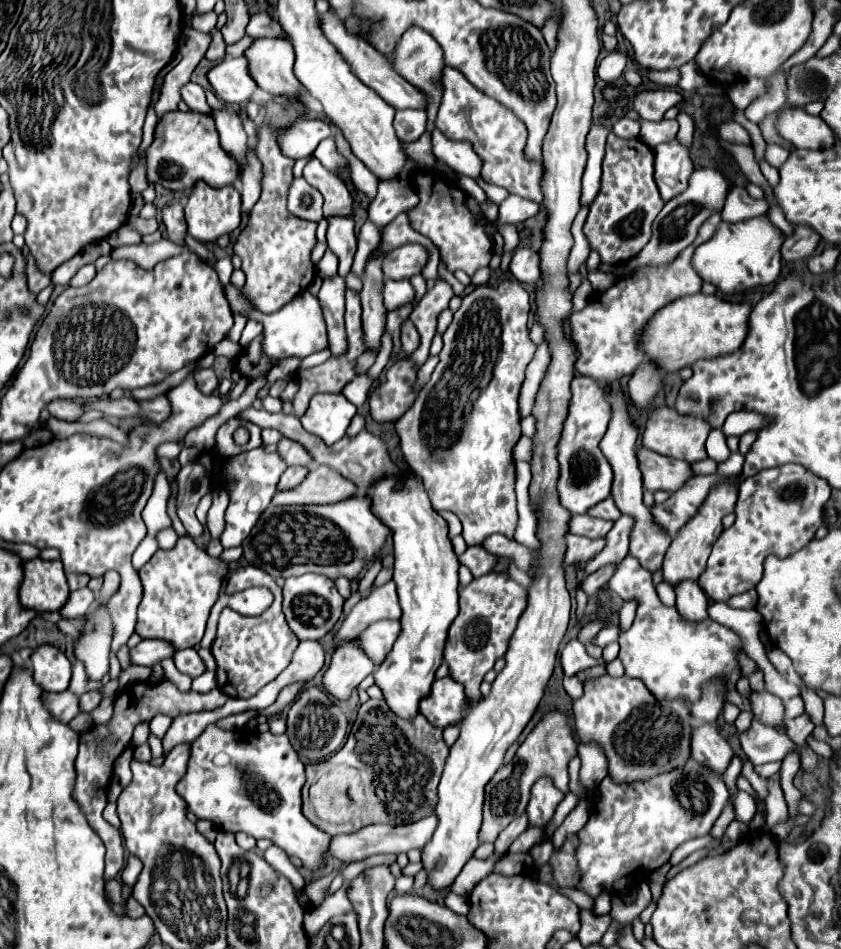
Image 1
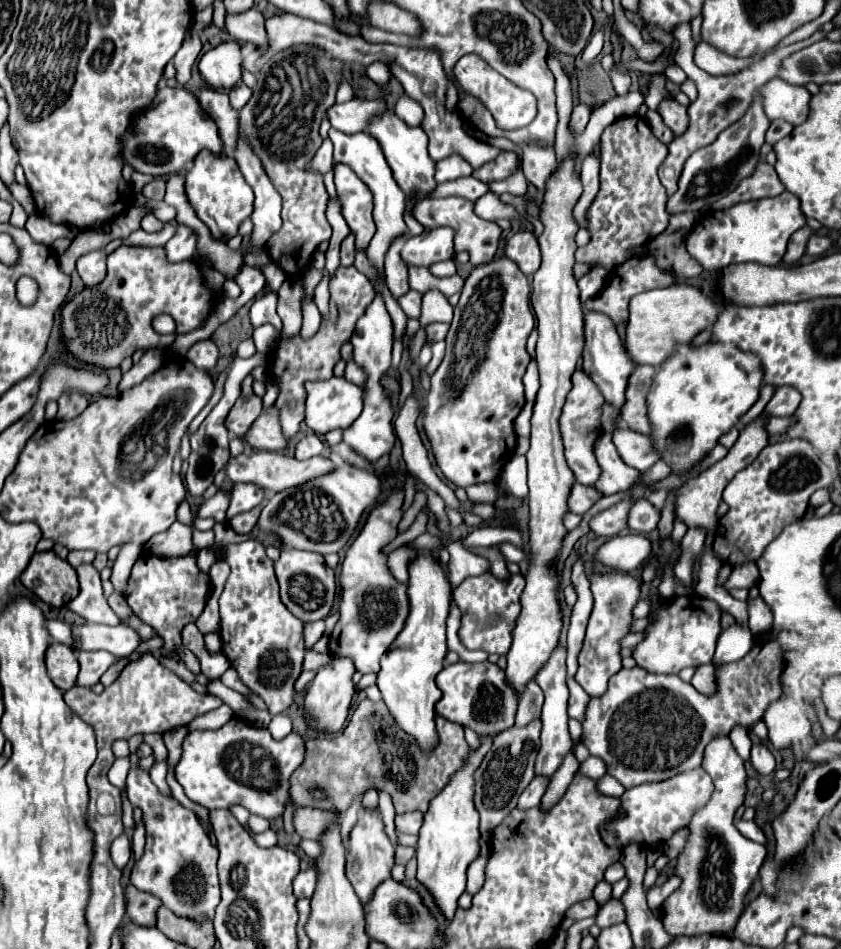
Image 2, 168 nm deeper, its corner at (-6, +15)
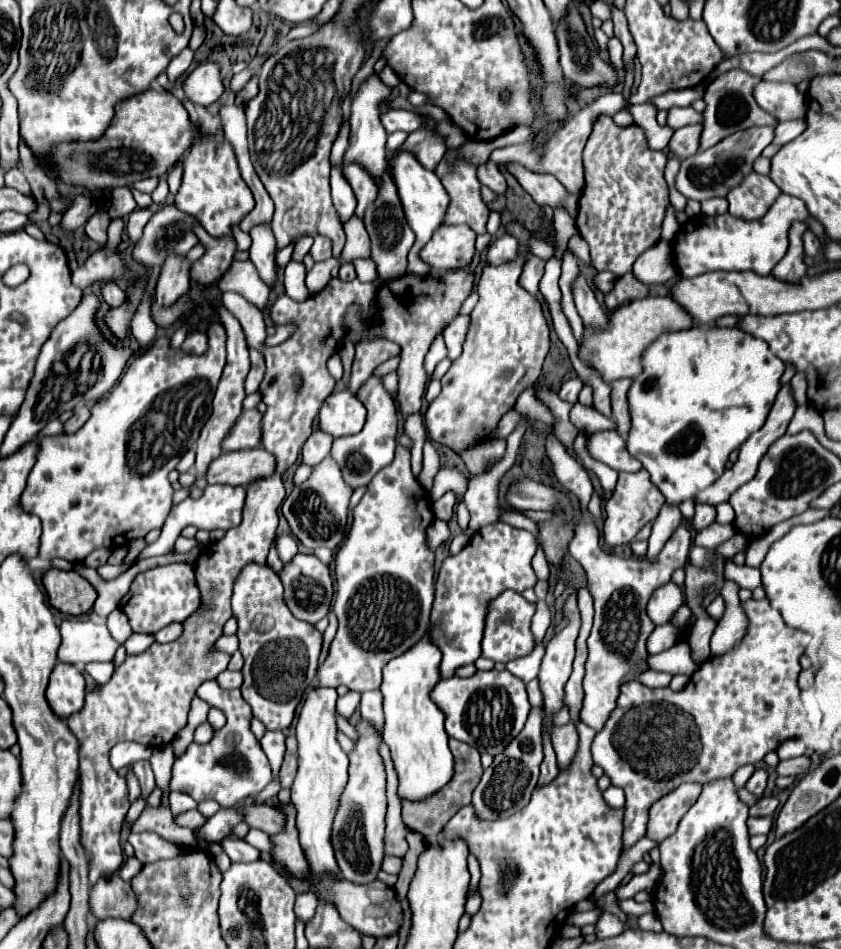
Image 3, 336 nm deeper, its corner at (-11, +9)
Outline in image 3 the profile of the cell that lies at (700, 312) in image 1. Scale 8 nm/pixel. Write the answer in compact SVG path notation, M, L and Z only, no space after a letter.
M649 296L643 300L633 300L623 304L613 314L609 314L609 328L601 332L585 330L585 344L579 350L579 358L587 360L605 382L613 382L619 378L635 378L643 370L643 350L659 338L659 334L667 334L671 330L685 330L697 326L683 306L675 304L671 296Z

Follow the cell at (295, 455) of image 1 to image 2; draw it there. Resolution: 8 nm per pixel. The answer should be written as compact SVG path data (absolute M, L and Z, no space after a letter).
M262 412L258 420L250 426L250 430L244 434L244 440L250 448L256 450L284 450L286 448L286 438L282 436L282 428L278 428L278 416L270 412Z

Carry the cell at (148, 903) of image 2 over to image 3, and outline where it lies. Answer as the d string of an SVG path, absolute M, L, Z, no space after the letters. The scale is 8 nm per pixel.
M119 874L103 876L93 888L89 896L89 910L95 918L123 918L131 920L135 914L137 898L131 890L131 884L121 880Z

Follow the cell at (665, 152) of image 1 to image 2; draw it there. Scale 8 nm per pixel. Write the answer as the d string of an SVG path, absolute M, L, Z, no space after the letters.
M684 22L684 24L678 24L678 28L674 28L672 36L674 36L674 38L678 40L678 44L680 44L680 48L678 48L678 52L676 52L676 56L674 56L674 62L686 72L688 78L692 78L692 80L696 82L696 86L698 86L698 98L696 98L696 100L690 104L690 108L688 108L688 114L690 114L690 128L688 128L682 136L678 136L678 138L672 140L672 144L668 146L668 156L666 156L666 160L662 162L662 166L660 166L660 170L658 170L660 182L662 182L662 186L666 188L666 196L668 196L668 198L676 192L676 182L678 182L678 176L680 176L680 170L682 170L684 160L686 160L692 152L696 152L698 148L712 144L712 142L716 140L716 136L718 136L724 128L728 128L730 124L734 124L736 120L740 120L740 118L746 114L746 110L750 108L750 104L752 104L752 100L754 100L754 92L760 88L760 84L766 84L768 80L772 80L772 78L778 74L778 66L780 66L782 58L786 58L788 54L792 54L792 52L796 52L796 50L800 50L800 48L806 46L804 42L798 42L798 44L792 44L792 46L784 46L784 48L778 48L774 54L766 56L764 60L760 60L760 62L752 64L750 68L744 68L744 70L740 70L740 72L736 72L736 74L712 76L712 74L700 70L700 68L694 64L694 60L692 60L696 42L692 40L690 24L686 24L686 22Z

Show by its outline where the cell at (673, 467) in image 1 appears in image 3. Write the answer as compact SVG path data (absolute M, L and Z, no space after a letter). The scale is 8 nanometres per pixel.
M615 430L597 432L589 436L587 448L595 460L611 466L617 472L639 472L641 470L641 462L629 454L627 442Z

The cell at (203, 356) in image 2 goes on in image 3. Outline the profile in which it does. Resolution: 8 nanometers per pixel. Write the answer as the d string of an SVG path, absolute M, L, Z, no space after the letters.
M195 332L195 334L187 336L185 342L181 344L181 350L185 354L195 354L195 356L205 354L207 352L207 336L203 332Z

